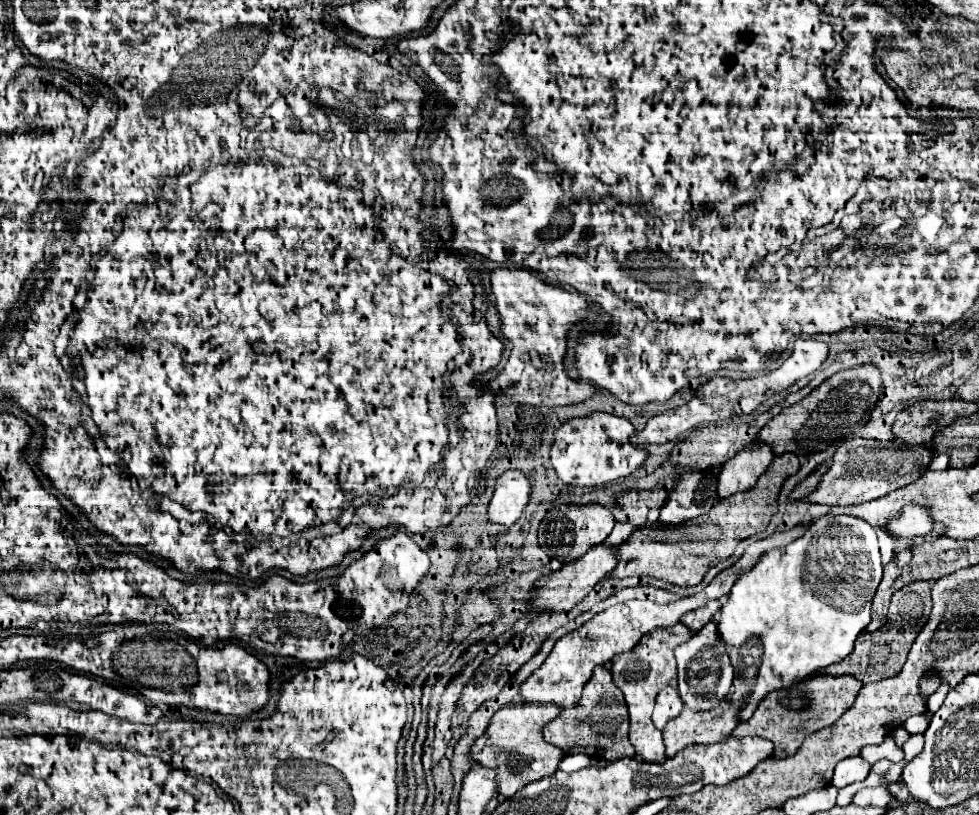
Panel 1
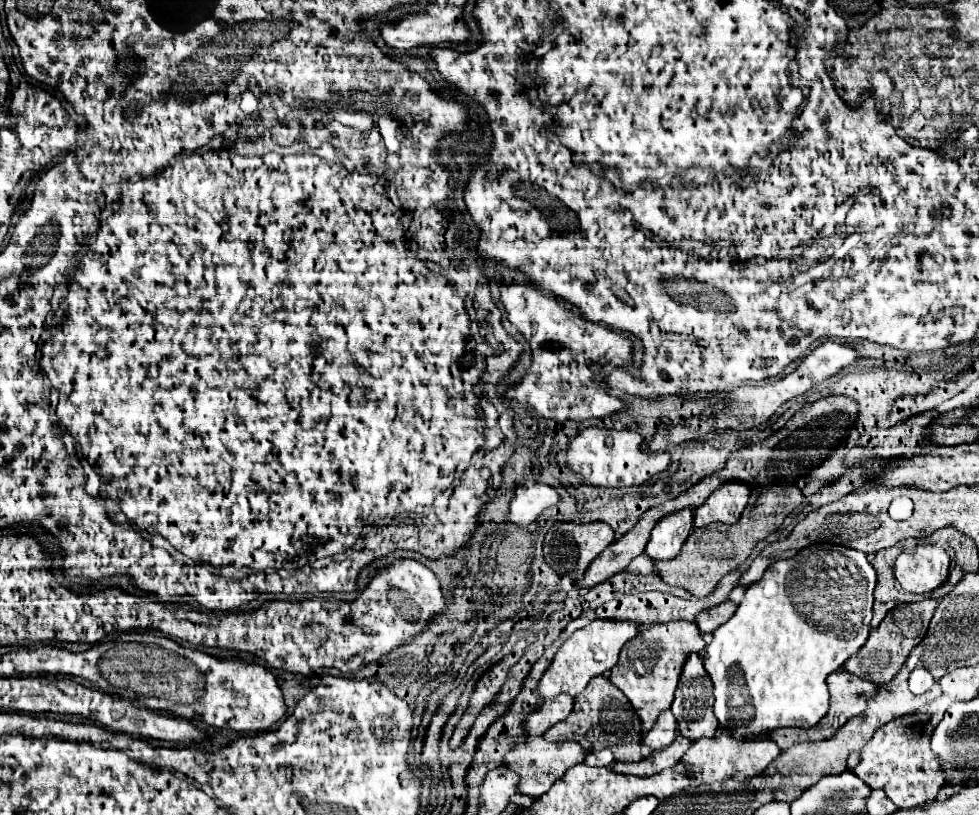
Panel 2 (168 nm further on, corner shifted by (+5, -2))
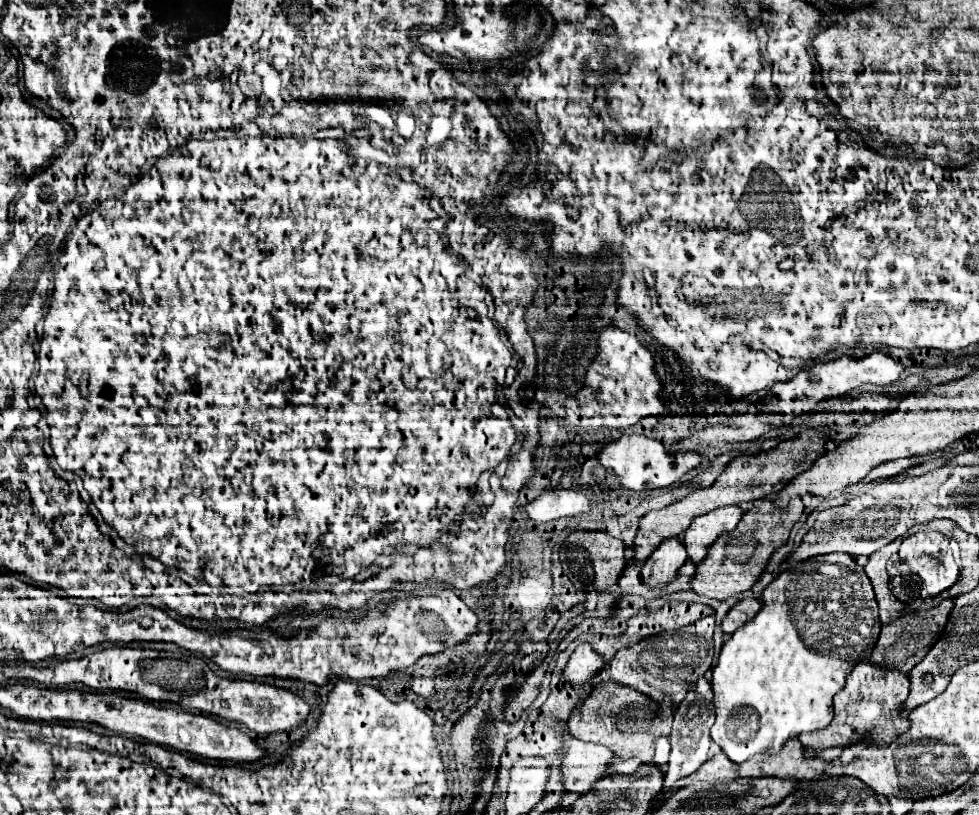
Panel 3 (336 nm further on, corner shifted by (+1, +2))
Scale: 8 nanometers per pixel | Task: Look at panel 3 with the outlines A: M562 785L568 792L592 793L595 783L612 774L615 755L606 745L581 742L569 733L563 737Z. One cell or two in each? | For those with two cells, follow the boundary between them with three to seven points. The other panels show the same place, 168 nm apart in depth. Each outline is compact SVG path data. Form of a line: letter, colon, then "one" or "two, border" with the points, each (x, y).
A: one

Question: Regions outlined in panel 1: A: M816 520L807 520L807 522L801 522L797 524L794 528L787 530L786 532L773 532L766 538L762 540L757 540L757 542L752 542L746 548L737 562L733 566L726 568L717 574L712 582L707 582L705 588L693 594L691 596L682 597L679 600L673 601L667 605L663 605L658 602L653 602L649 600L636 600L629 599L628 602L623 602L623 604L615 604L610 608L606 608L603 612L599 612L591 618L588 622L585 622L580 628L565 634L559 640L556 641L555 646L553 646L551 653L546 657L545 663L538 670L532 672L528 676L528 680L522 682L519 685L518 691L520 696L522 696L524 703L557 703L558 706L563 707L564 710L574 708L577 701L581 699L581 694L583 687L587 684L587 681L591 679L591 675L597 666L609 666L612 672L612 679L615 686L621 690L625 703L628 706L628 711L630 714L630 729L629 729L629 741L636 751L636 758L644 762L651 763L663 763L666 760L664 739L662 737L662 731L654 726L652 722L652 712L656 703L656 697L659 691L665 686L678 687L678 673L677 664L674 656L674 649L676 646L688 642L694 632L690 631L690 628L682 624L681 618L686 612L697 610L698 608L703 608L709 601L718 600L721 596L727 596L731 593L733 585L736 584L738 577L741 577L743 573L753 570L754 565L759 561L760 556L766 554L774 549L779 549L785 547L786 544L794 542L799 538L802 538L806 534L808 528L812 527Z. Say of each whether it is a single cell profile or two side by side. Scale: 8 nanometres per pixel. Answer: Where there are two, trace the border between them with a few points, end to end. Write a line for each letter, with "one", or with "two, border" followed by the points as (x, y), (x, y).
A: two, border (679, 621), (668, 627), (657, 627), (649, 631), (631, 649), (616, 655), (609, 665)

